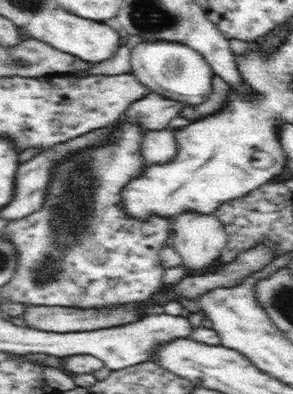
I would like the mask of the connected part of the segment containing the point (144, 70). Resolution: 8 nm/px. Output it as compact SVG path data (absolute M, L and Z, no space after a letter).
M169 41L143 42L134 46L131 49L132 73L149 91L161 93L173 100L183 100L191 106L201 103L211 93L214 73L197 51Z

